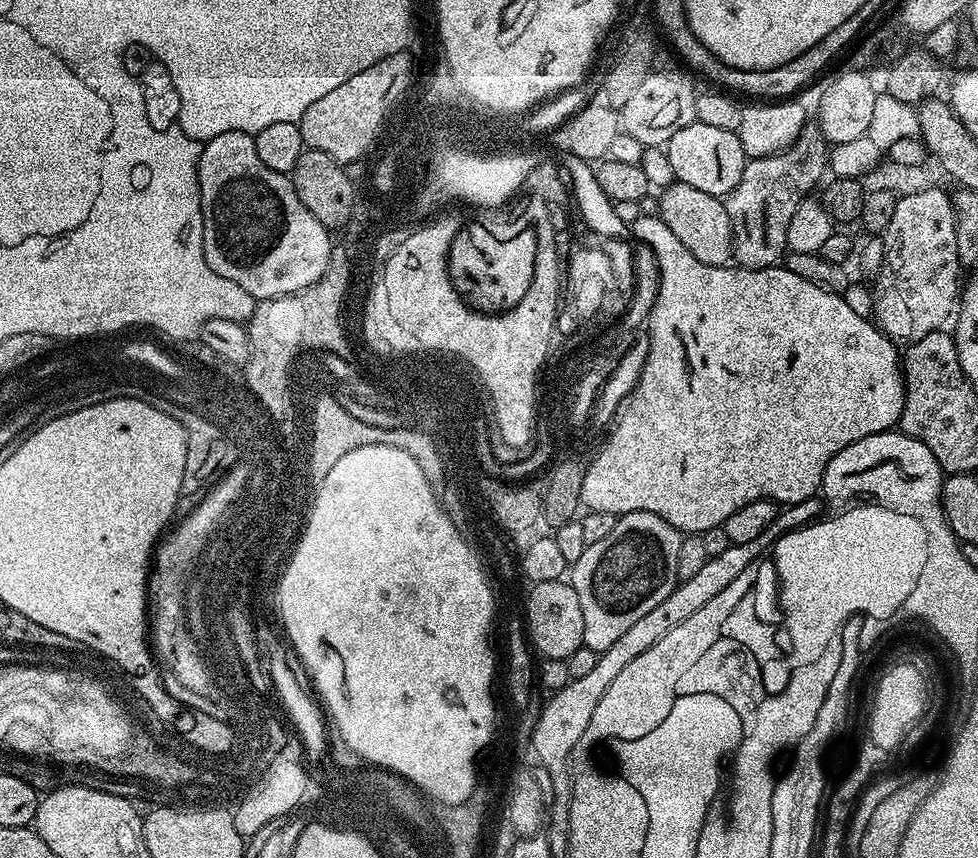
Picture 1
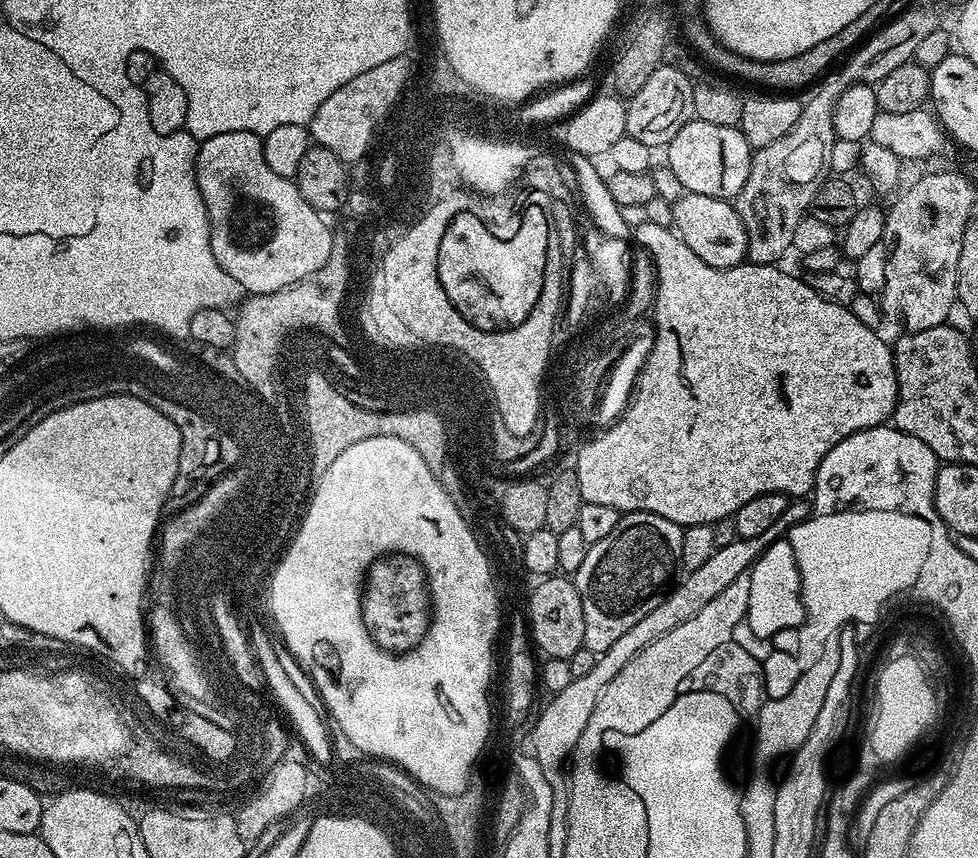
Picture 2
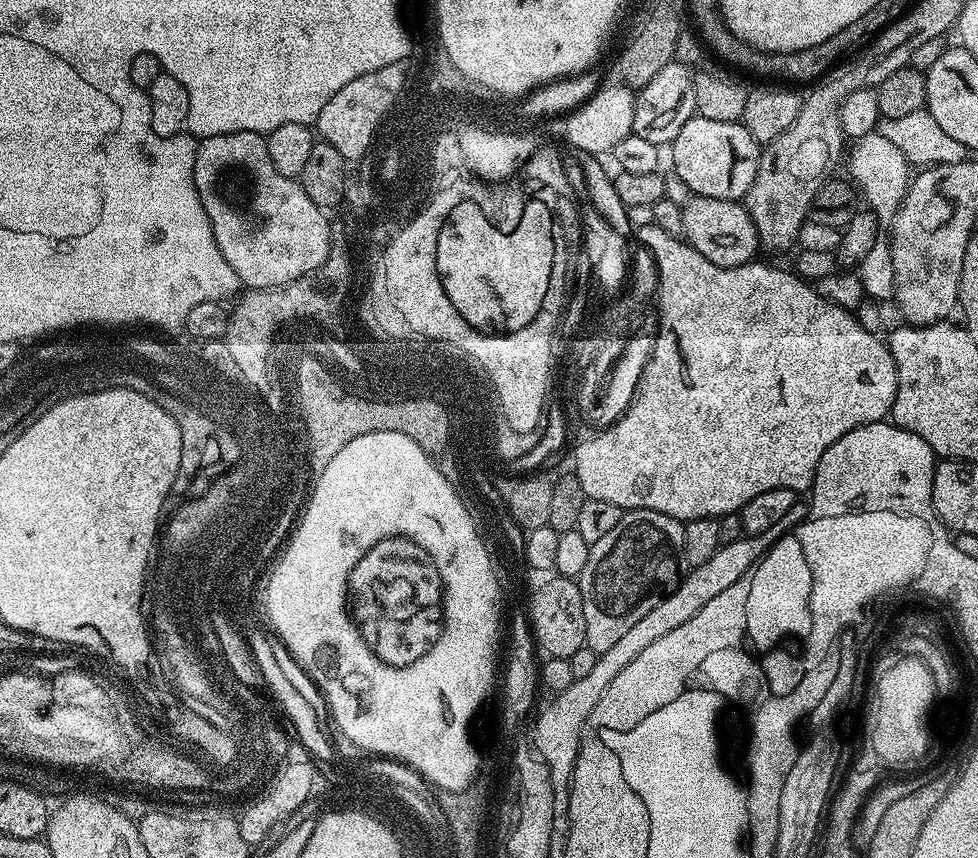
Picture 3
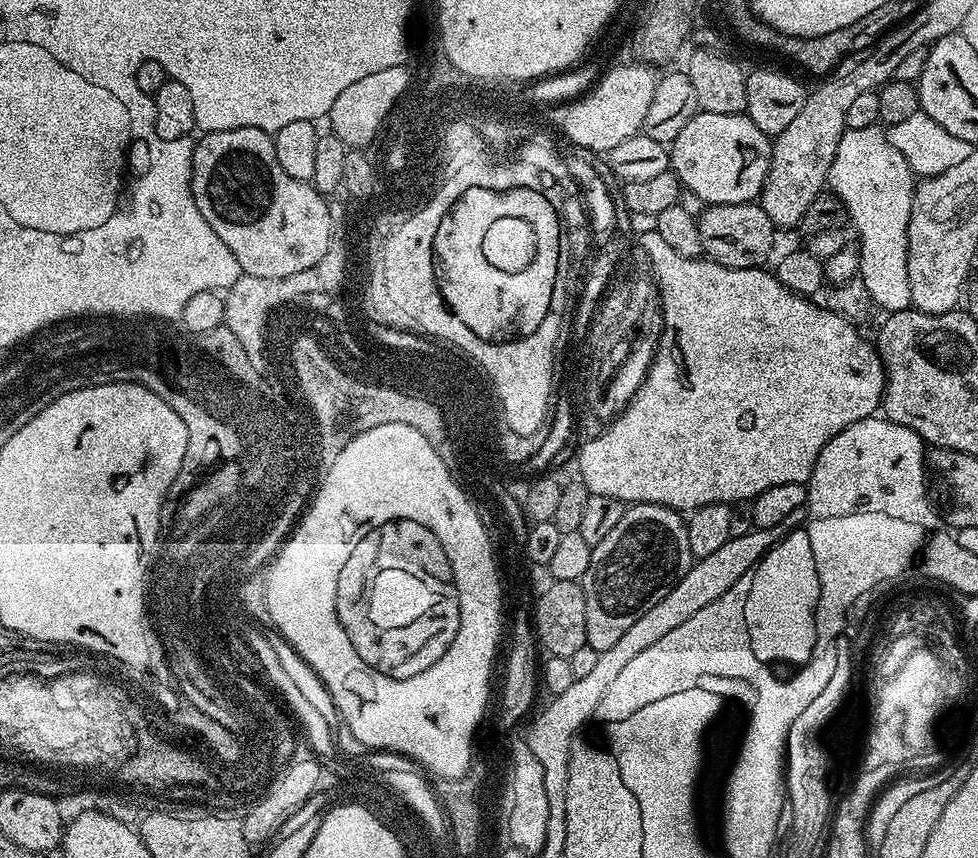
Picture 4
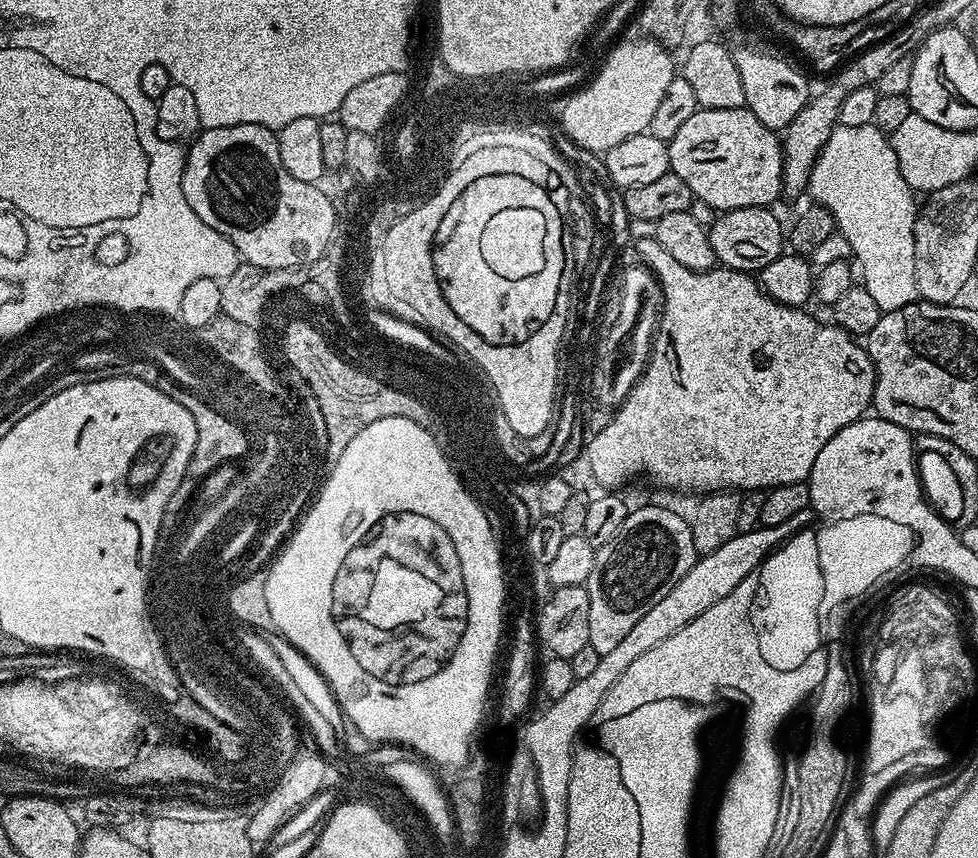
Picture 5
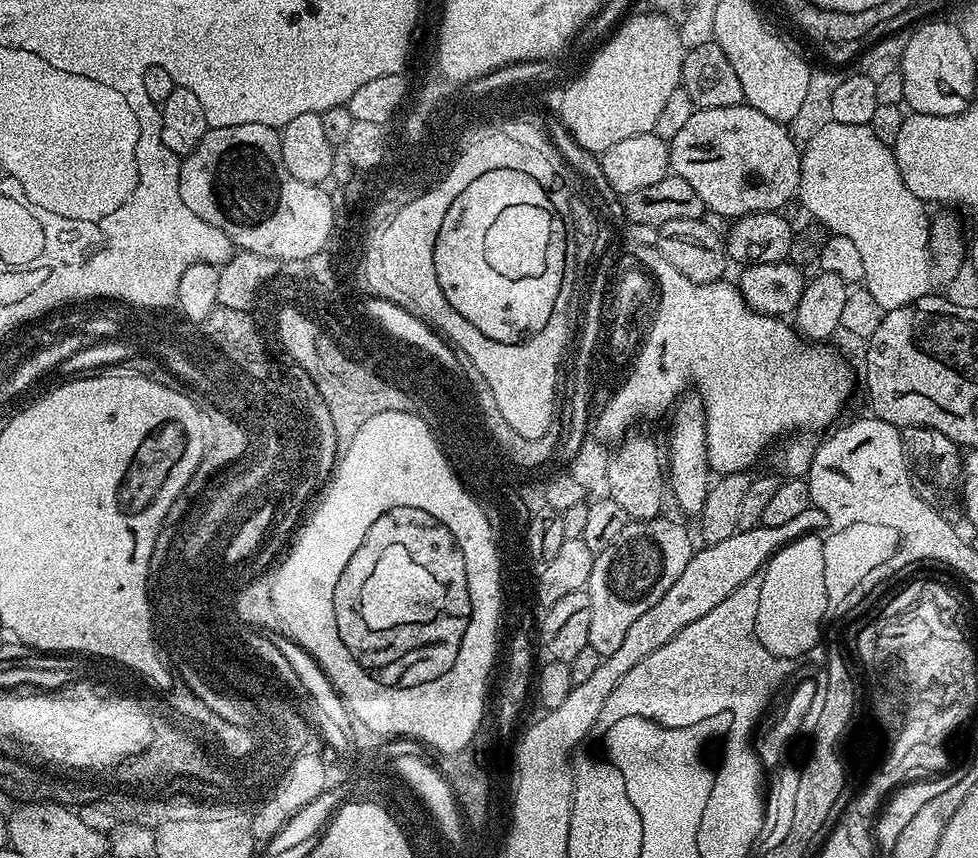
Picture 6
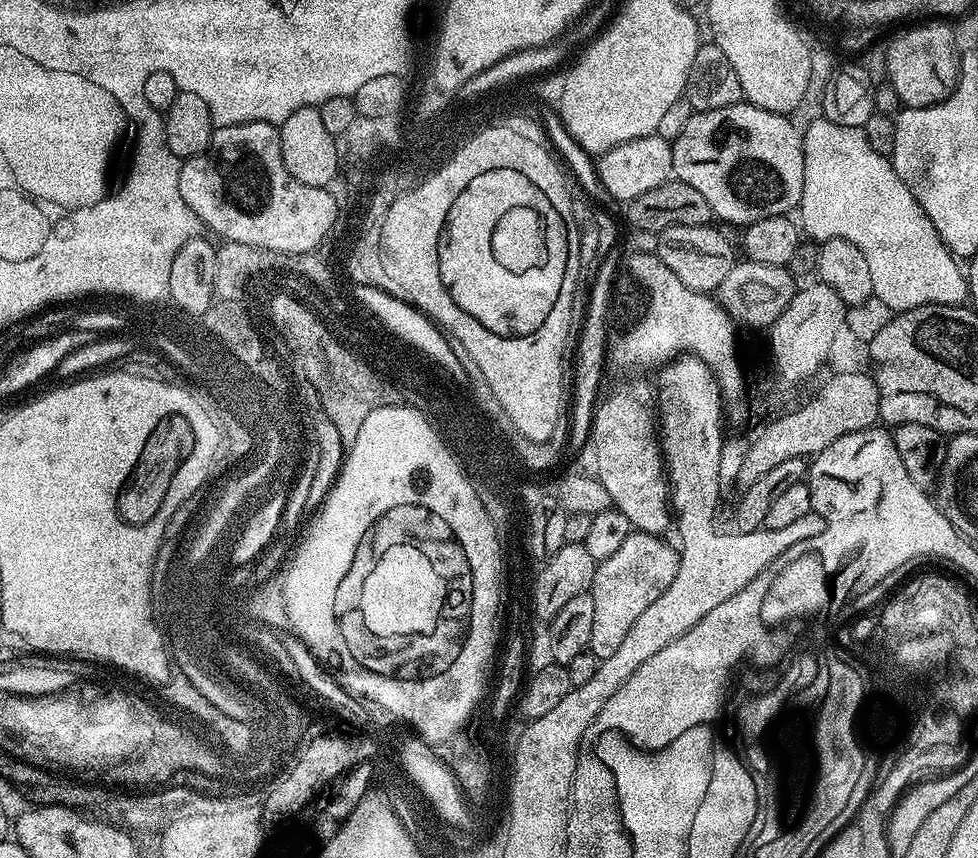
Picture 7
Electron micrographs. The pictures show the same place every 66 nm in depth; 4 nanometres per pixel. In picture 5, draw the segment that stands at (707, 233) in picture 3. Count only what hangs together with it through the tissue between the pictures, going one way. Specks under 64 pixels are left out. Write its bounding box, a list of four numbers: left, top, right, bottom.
[708,207,786,274]

